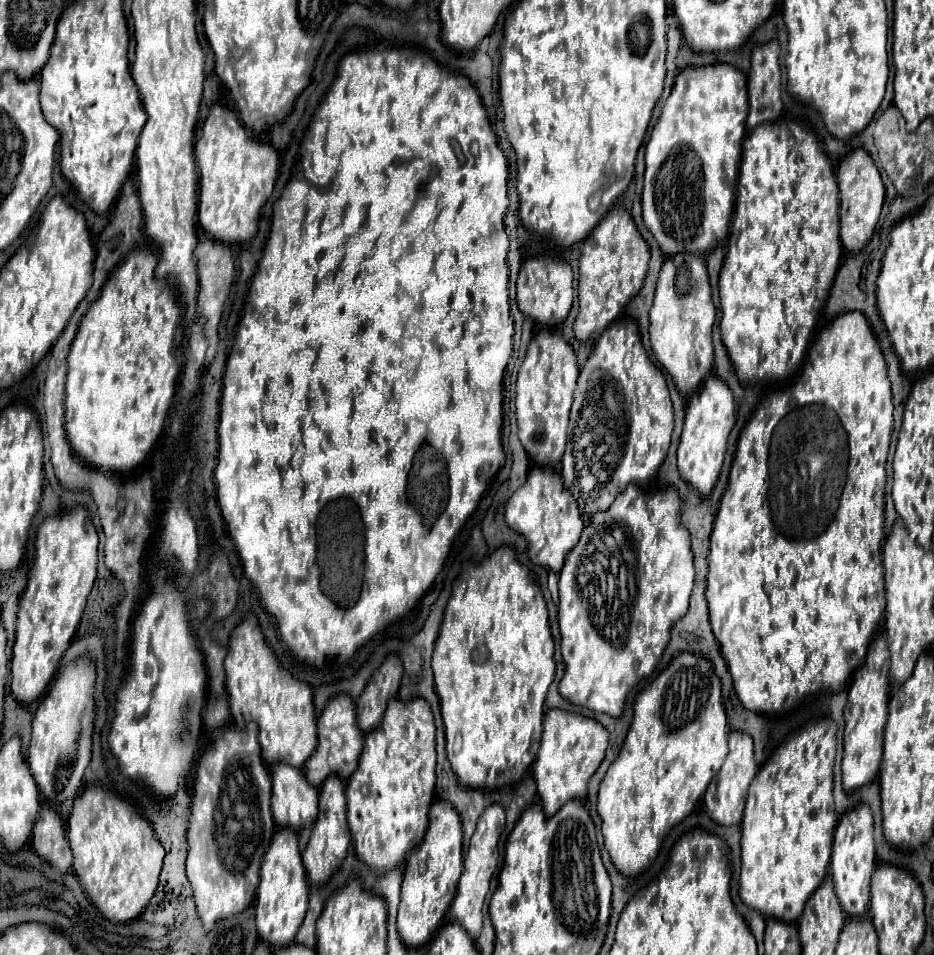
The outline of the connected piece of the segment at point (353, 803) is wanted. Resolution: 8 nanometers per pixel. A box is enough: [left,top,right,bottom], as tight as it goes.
[347,697,435,873]

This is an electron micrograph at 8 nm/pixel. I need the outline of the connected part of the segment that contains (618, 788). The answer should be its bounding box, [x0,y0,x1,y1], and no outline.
[597,653,729,877]

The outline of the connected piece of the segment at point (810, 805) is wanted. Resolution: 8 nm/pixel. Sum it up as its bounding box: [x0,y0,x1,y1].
[739,717,837,921]

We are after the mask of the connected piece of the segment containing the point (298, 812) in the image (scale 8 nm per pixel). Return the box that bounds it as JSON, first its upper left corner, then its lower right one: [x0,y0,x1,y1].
[271,763,319,831]

